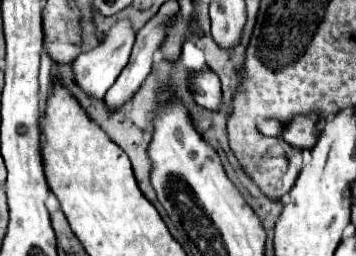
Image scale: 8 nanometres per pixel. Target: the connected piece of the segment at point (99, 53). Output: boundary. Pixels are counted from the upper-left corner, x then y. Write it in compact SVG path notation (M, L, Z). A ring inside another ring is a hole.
M121 19L117 23L113 23L113 27L107 31L105 39L95 47L91 49L89 53L81 53L77 57L77 61L73 63L73 69L75 69L75 79L77 83L93 97L103 97L107 93L107 89L115 83L115 79L119 77L119 73L125 69L125 65L129 63L129 55L131 55L131 49L133 49L133 43L135 43L135 27L131 25L129 19Z

